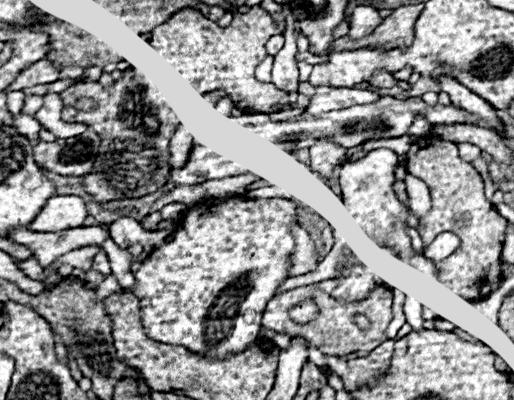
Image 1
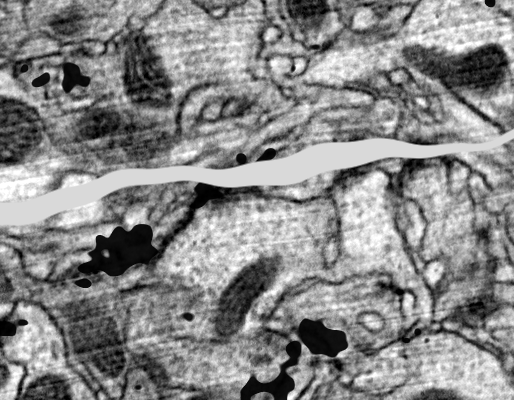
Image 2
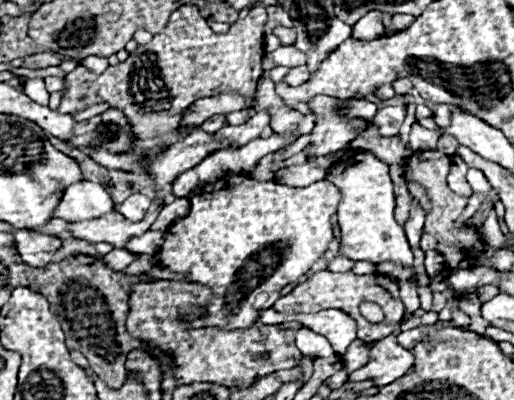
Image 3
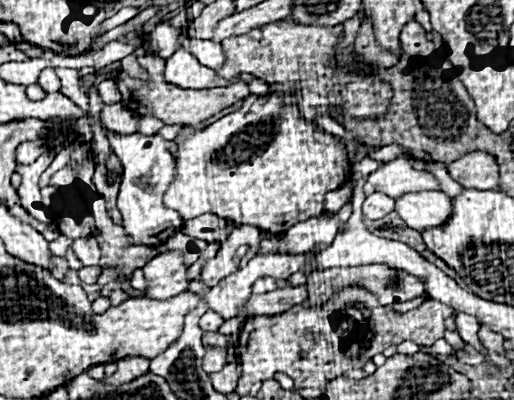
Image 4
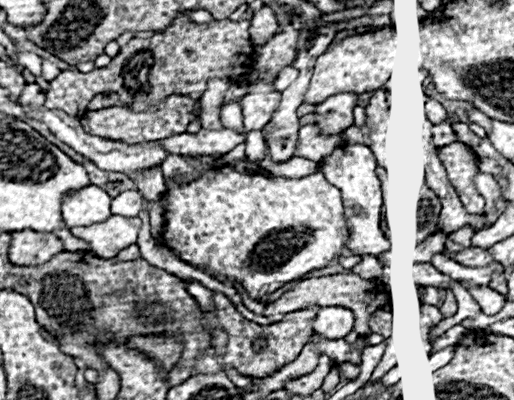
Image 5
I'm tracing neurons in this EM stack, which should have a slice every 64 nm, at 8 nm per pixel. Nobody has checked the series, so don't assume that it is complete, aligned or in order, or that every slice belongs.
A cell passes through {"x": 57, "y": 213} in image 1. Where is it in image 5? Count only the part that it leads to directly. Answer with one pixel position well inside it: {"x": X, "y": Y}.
{"x": 89, "y": 206}

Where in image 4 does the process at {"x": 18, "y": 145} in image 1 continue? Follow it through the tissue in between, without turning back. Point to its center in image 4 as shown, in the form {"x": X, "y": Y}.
{"x": 488, "y": 234}

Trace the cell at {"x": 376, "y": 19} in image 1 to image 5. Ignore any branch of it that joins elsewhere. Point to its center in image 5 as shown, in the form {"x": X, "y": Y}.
{"x": 382, "y": 8}

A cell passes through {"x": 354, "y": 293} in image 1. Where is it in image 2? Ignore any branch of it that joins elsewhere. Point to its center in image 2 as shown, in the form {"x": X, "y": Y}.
{"x": 375, "y": 282}

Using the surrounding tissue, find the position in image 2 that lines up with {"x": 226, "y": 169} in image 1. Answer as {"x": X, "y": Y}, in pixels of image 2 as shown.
{"x": 235, "y": 144}

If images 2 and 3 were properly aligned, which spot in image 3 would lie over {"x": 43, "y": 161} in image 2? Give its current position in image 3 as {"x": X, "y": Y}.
{"x": 45, "y": 171}

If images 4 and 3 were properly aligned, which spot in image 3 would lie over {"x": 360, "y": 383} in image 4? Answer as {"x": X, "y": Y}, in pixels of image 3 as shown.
{"x": 141, "y": 25}

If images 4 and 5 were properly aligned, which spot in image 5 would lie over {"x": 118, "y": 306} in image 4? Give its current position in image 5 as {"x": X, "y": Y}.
{"x": 375, "y": 86}

